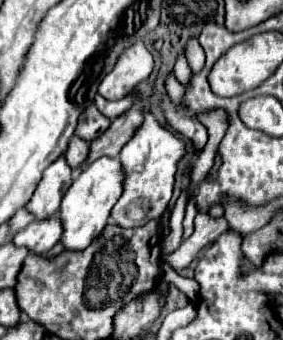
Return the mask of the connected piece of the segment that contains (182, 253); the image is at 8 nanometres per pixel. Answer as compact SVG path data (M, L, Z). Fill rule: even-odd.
M199 213L195 217L195 231L193 235L181 243L181 247L171 253L171 255L163 255L163 261L167 261L175 271L181 271L185 267L191 265L191 261L205 249L209 247L223 231L231 231L231 227L227 225L225 217L211 217L207 213Z

